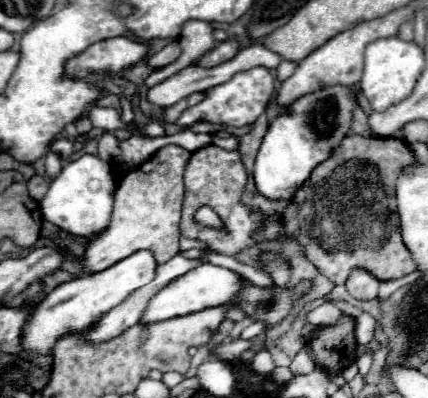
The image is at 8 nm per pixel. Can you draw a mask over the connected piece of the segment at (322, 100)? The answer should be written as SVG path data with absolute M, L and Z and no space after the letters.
M338 85L304 95L302 99L294 101L284 113L280 113L268 127L268 133L264 135L254 161L252 177L258 193L266 199L290 201L302 187L302 183L310 177L312 169L328 159L338 143L348 135L354 103L356 99L352 89Z

